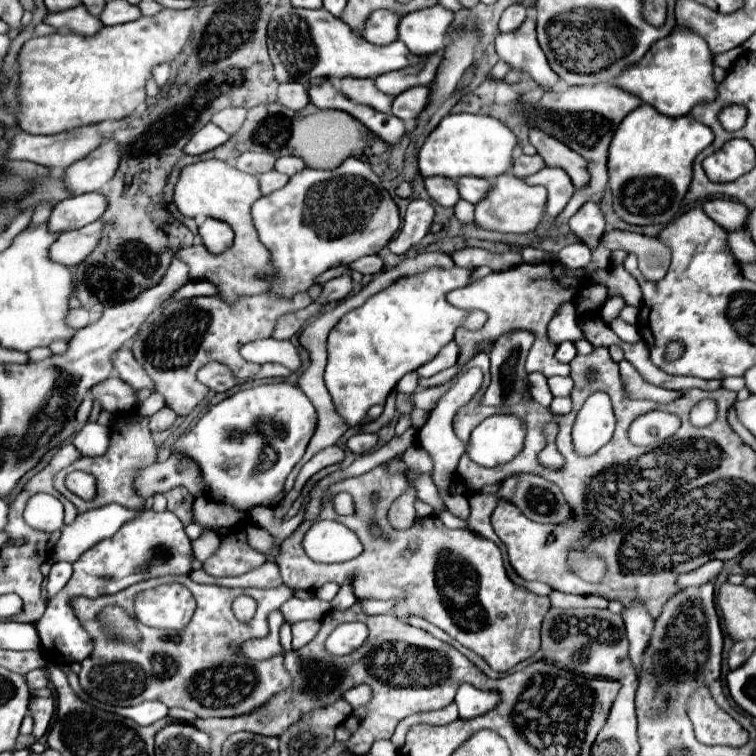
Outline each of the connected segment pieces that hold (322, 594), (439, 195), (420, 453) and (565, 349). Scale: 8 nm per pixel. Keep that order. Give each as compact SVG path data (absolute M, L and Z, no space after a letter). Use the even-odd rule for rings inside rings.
M325 583L323 587L319 587L315 591L315 595L321 599L321 601L331 601L335 597L335 593L339 591L339 585L333 585L333 583Z
M425 177L425 189L429 193L429 197L433 201L437 201L443 207L453 207L461 197L455 189L455 181L453 179L445 179L445 177Z
M411 445L405 453L403 453L409 469L413 469L415 473L431 473L433 471L433 461L429 457L429 453L425 453L425 449L421 449L419 445Z
M571 341L561 343L561 345L557 347L557 351L555 351L555 359L561 361L561 363L569 363L573 357L575 357L575 345L573 345Z

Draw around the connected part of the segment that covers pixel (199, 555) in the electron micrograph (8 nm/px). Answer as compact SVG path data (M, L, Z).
M203 531L203 535L193 541L193 555L195 555L195 559L205 561L211 553L215 553L217 545L219 545L219 535L215 531Z

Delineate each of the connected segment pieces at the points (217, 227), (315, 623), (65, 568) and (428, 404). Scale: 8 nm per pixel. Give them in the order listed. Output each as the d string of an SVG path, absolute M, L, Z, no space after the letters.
M205 219L199 227L199 235L211 253L221 253L233 245L233 229L219 219Z
M319 619L295 623L293 625L293 649L299 649L299 647L307 645L317 635L317 629L319 627L321 627L321 621Z
M53 563L53 567L51 567L51 573L49 573L49 577L47 577L47 585L45 585L45 589L47 589L47 597L53 597L53 595L57 595L61 589L63 589L63 585L69 581L69 577L71 577L71 563Z
M437 385L437 387L429 387L429 389L421 389L421 391L415 391L411 395L411 403L419 409L425 409L425 411L431 411L433 405L437 405L437 399L445 393L445 385Z

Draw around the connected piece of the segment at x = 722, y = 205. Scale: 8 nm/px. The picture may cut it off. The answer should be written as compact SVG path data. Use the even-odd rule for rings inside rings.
M707 199L701 209L719 223L725 231L729 229L743 229L743 223L749 215L749 209L733 199Z

